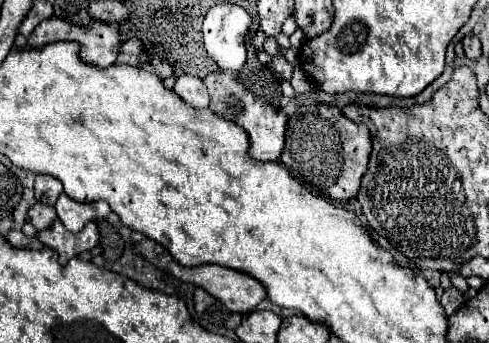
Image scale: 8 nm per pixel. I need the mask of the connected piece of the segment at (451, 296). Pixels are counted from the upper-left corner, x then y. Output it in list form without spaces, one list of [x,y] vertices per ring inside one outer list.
[[[450,287],[450,289],[446,289],[446,291],[444,291],[444,295],[442,295],[440,303],[442,303],[442,307],[444,307],[446,315],[452,315],[452,313],[454,313],[462,303],[464,303],[464,297],[460,295],[460,291],[458,291],[456,287]]]

